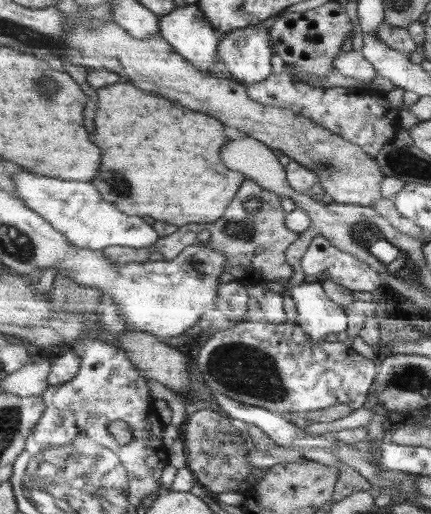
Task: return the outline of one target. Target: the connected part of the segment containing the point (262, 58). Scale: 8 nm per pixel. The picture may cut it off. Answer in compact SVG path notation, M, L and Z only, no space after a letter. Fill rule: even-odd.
M277 17L265 19L264 22L256 23L254 26L244 27L230 32L218 41L218 55L224 60L226 69L230 71L236 81L250 85L264 81L266 77L272 75L272 64L270 58L273 53L270 44L269 31Z

